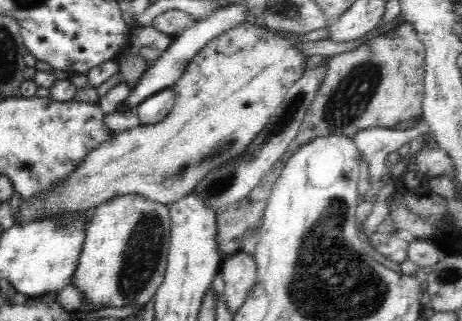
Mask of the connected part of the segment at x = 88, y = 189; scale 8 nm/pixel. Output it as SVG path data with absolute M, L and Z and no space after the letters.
M245 22L219 34L196 54L185 68L185 73L170 87L175 92L176 100L165 119L156 124L116 132L109 141L98 145L60 186L21 204L24 223L36 221L44 212L57 214L89 210L115 196L137 194L166 205L183 199L211 169L245 151L245 147L261 132L280 106L288 89L304 74L305 57L295 45L301 45L301 41L287 39L283 34L263 32L259 22L254 25Z

